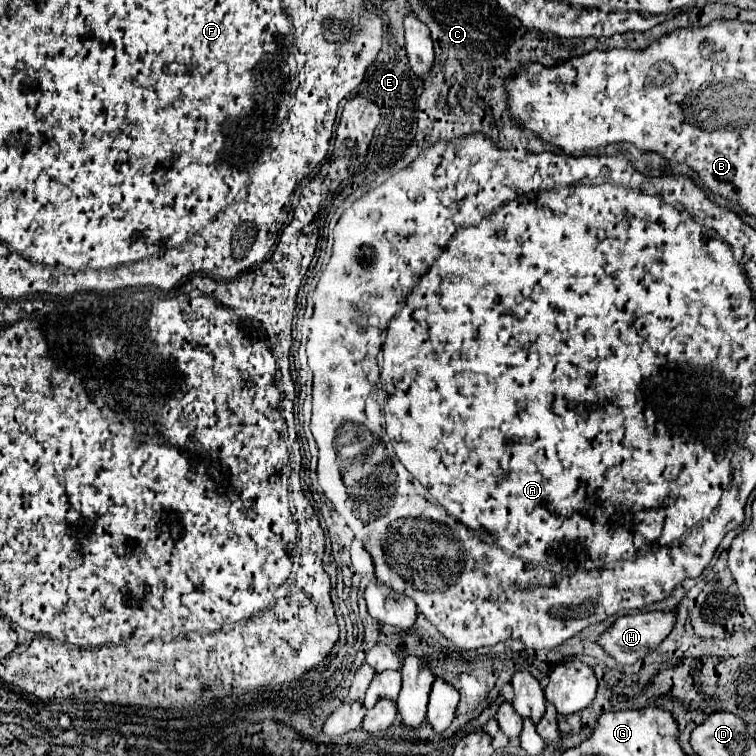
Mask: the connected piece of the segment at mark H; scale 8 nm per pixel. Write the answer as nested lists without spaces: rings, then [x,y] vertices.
[[[638,612],[638,614],[626,614],[620,616],[612,626],[608,626],[600,636],[598,636],[598,646],[614,658],[618,664],[632,666],[638,660],[642,660],[646,654],[656,650],[656,646],[670,634],[674,626],[674,612],[672,614],[662,614],[662,612]]]

